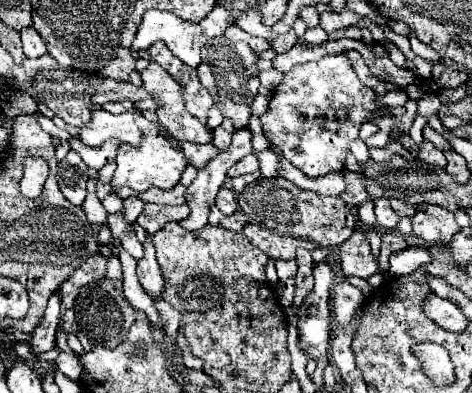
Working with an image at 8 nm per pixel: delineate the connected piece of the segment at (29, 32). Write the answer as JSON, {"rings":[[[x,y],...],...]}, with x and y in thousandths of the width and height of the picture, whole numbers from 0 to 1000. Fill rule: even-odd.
{"rings":[[[49,71],[44,107],[49,107],[49,132],[57,148],[83,148],[100,135],[95,107],[83,92],[83,81],[74,81],[74,71]]]}

